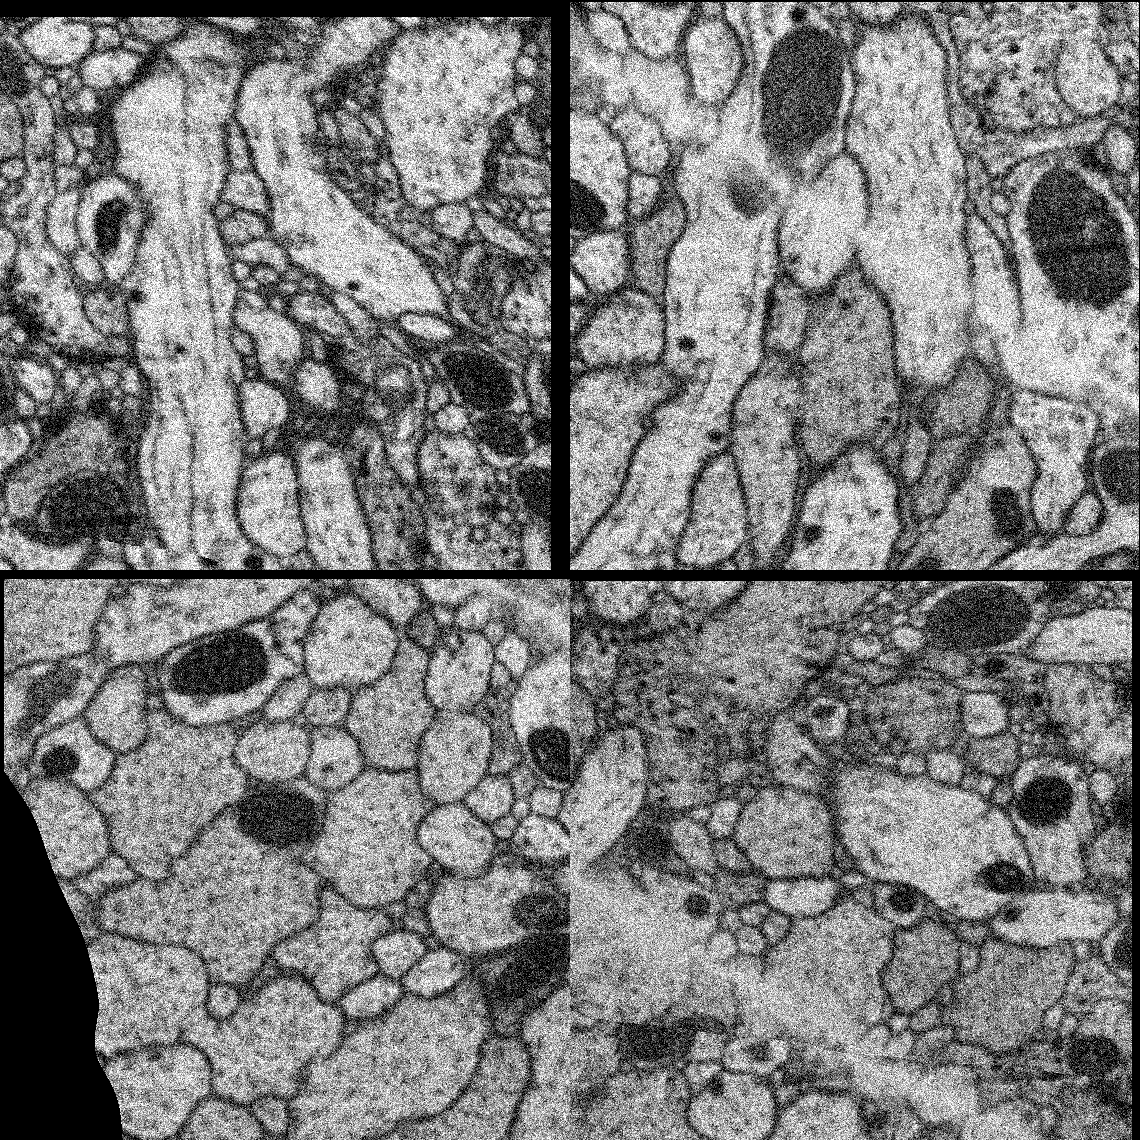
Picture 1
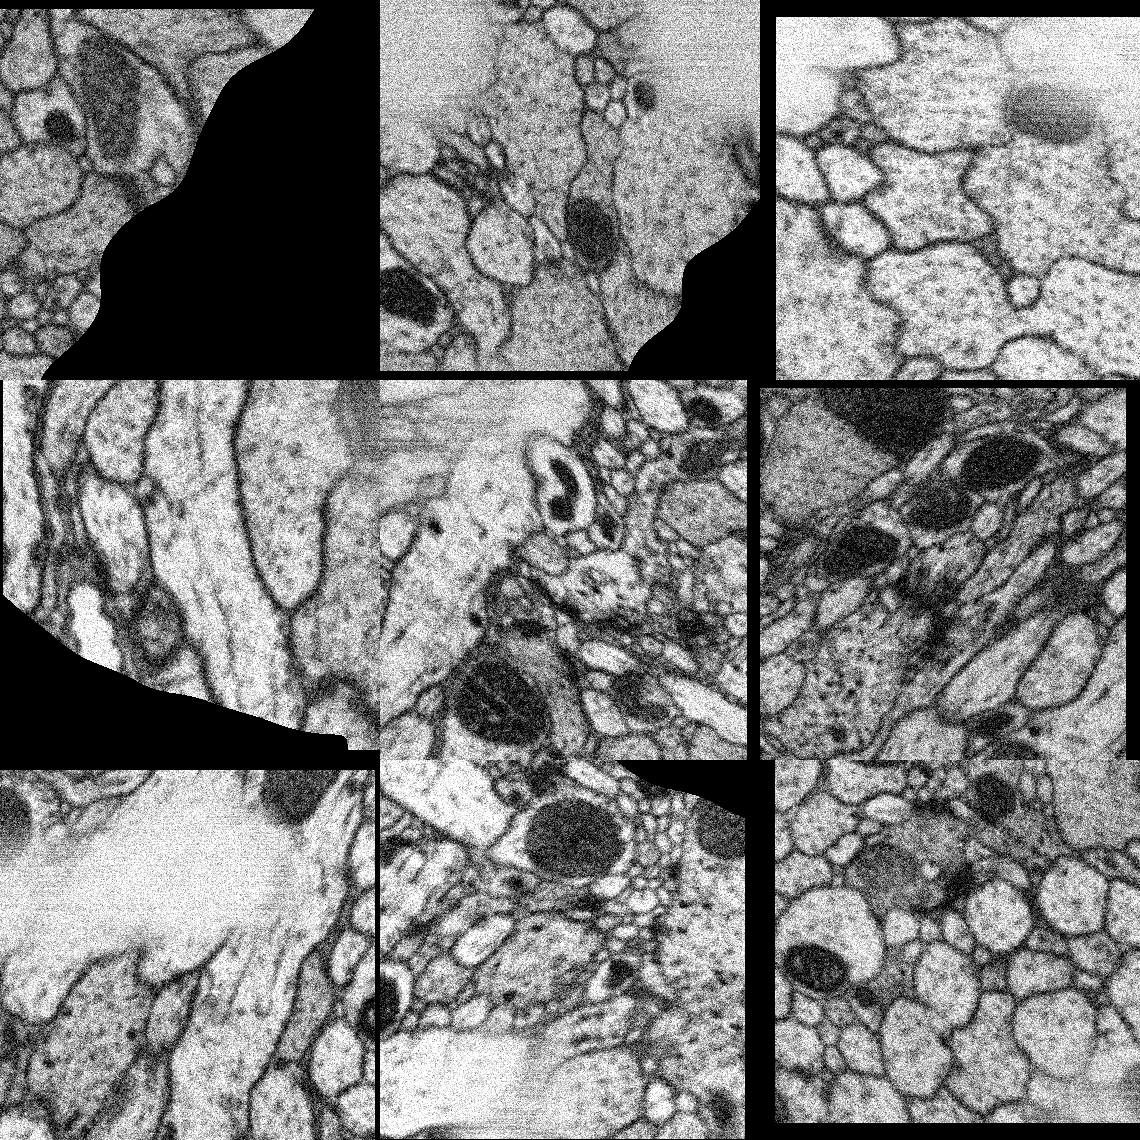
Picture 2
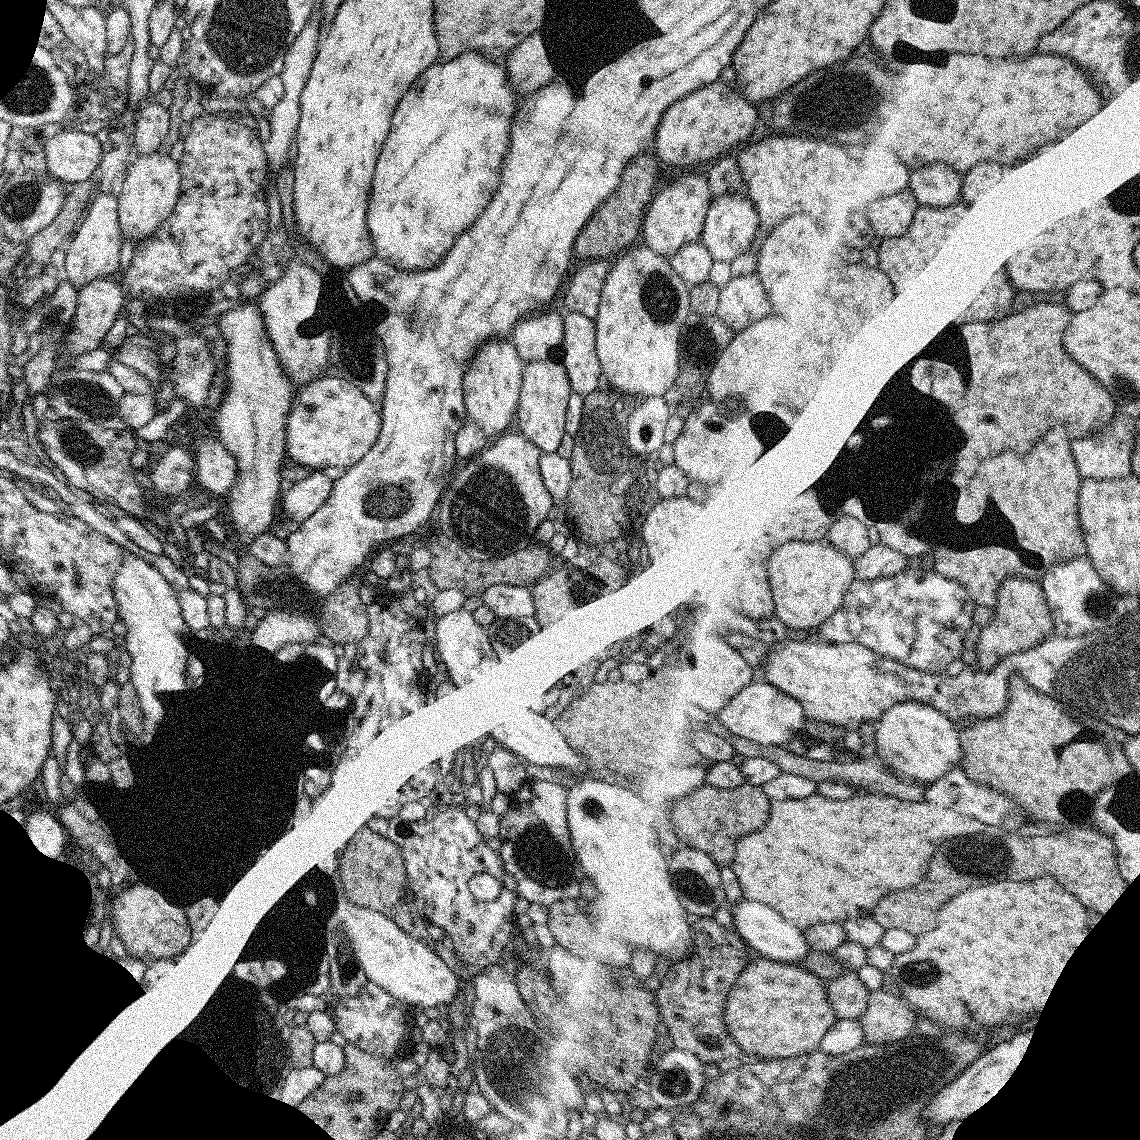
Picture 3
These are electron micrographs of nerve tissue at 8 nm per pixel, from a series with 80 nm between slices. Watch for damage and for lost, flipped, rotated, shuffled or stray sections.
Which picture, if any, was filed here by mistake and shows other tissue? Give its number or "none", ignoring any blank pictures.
none

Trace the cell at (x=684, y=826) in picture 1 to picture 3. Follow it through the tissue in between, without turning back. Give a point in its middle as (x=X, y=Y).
(x=890, y=1018)

